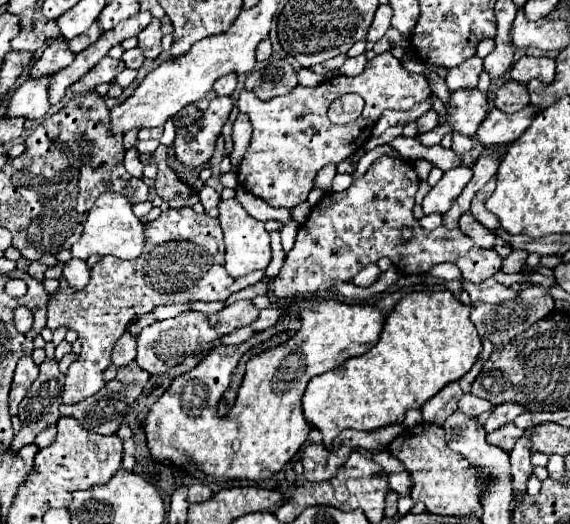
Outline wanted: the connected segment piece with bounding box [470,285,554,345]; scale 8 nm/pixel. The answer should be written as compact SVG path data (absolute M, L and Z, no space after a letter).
M530 285L530 287L524 287L516 299L506 301L506 303L498 303L498 305L488 305L482 301L474 303L470 319L476 325L480 337L488 337L494 345L500 345L500 343L508 343L510 339L526 331L530 325L550 315L550 311L554 311L554 299L548 295L548 291L544 287Z

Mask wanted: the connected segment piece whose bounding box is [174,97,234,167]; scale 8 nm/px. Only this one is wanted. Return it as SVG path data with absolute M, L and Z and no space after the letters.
M214 97L196 123L186 129L178 129L174 139L176 159L186 167L202 167L208 163L232 107L234 101L230 97Z

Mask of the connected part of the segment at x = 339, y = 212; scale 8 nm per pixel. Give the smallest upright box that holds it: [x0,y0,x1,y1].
[274,161,502,299]

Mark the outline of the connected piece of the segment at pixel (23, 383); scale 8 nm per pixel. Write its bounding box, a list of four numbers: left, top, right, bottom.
[8,357,38,415]

